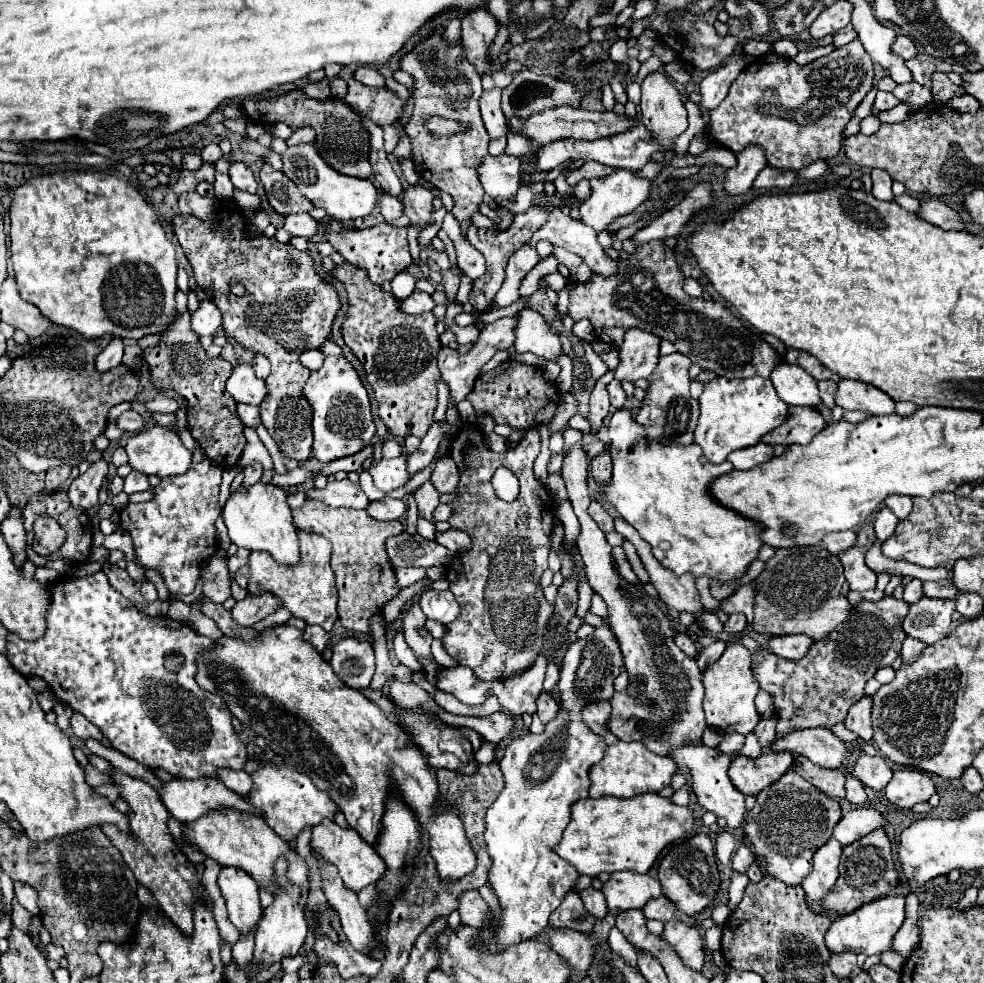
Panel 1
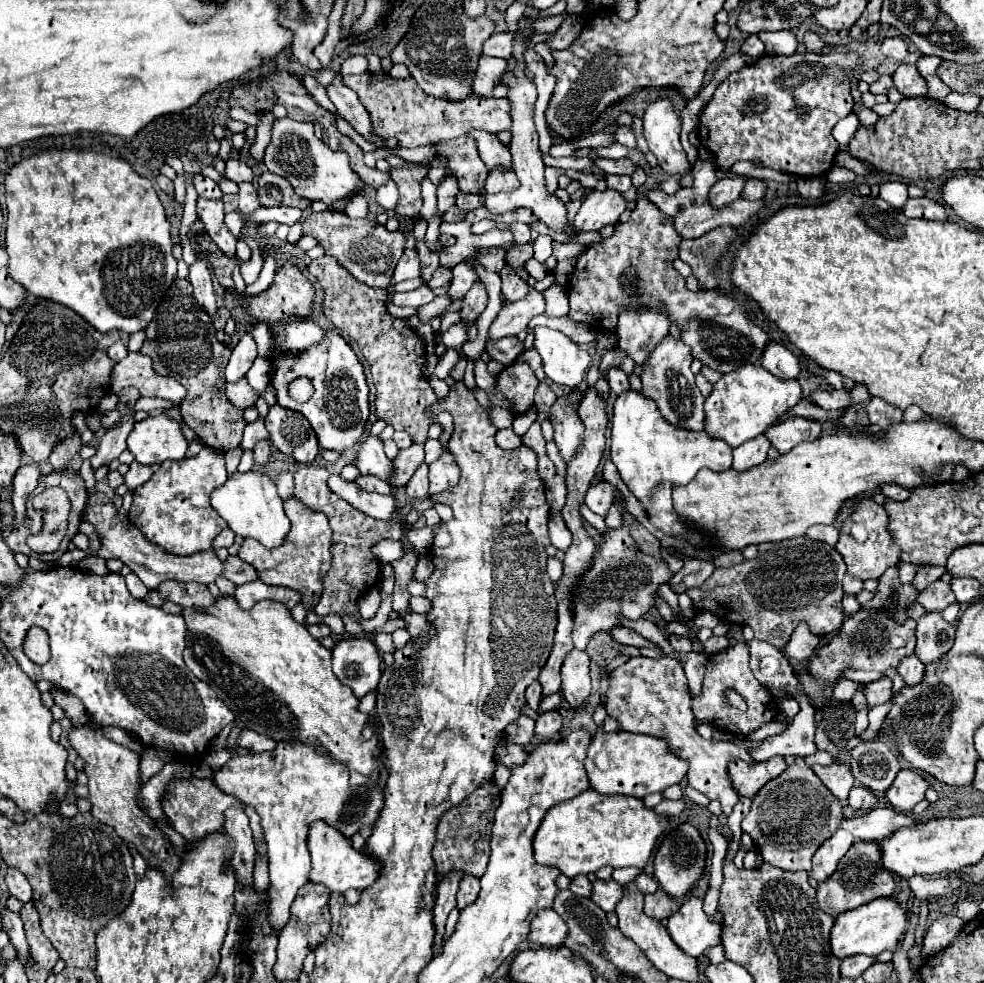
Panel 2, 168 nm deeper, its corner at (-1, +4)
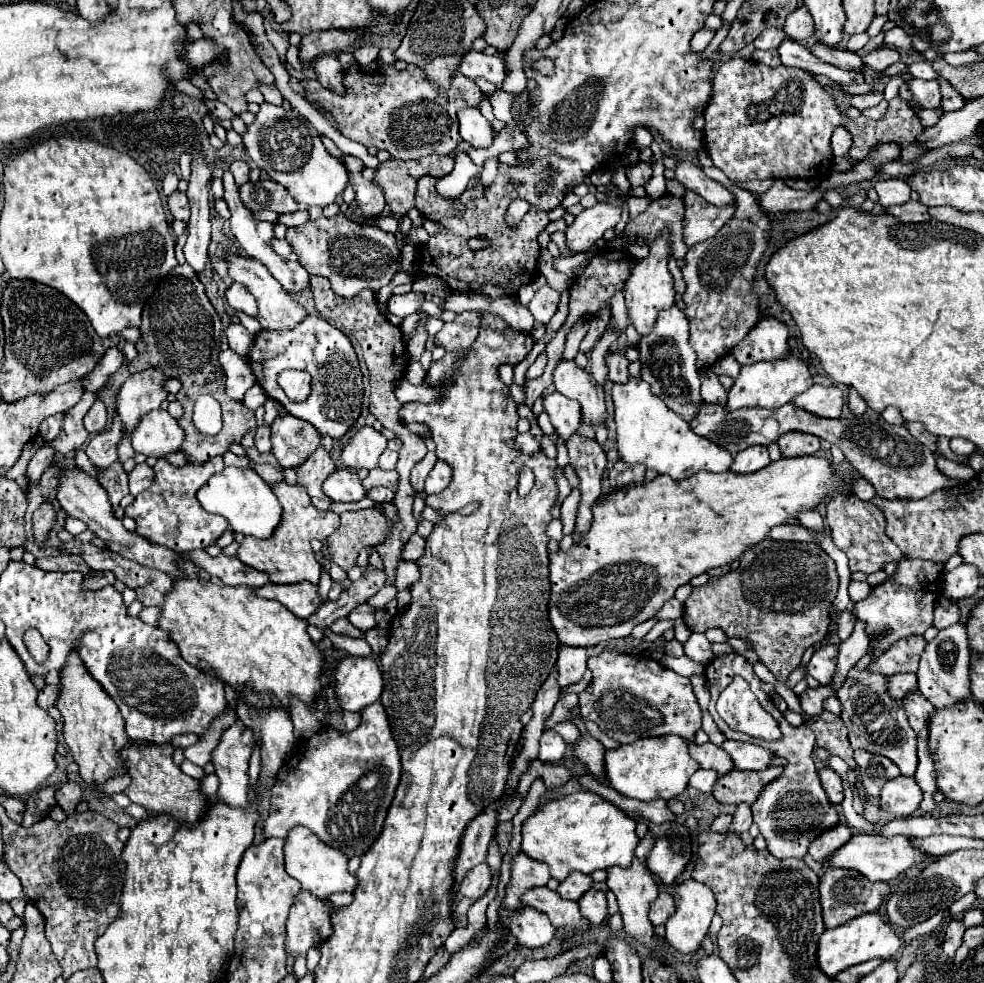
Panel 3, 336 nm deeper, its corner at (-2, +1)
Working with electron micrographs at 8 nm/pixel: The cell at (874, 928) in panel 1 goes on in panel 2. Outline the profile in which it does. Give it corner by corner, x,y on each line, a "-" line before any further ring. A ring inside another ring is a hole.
878,898
856,910
842,912
836,918
832,932
830,932
832,954
838,960
844,960
848,956
856,956
856,954
878,956
884,950
894,950
906,932
906,924
908,924
908,912
892,898

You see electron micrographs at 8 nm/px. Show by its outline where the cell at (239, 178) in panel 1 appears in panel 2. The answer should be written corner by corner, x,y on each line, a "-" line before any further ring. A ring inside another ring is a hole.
230,158
226,162
226,176
228,180
240,184
244,180
252,180
252,170
242,162
242,160
236,160
236,158

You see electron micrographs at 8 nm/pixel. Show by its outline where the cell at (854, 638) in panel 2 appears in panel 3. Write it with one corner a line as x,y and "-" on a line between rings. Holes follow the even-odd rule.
909,635
899,639
869,665
869,671
881,673
885,677
895,673
915,673
921,657
921,647
925,647
923,635

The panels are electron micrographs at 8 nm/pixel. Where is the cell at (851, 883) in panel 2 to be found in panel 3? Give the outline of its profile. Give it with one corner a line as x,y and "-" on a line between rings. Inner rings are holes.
827,867
825,873
819,879
819,893
821,893
821,907
823,907
823,921
825,927
837,927
843,925
845,921
869,913
869,911
877,911
883,901
887,899
887,895
891,893
891,887
883,881
869,881
865,879
861,873
853,871
853,869
835,869
835,867

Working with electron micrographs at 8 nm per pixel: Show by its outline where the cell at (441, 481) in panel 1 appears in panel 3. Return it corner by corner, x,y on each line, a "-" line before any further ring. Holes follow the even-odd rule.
439,459
425,481
425,493
441,493
443,489
449,487
451,479
453,479
453,469
449,467
449,463

